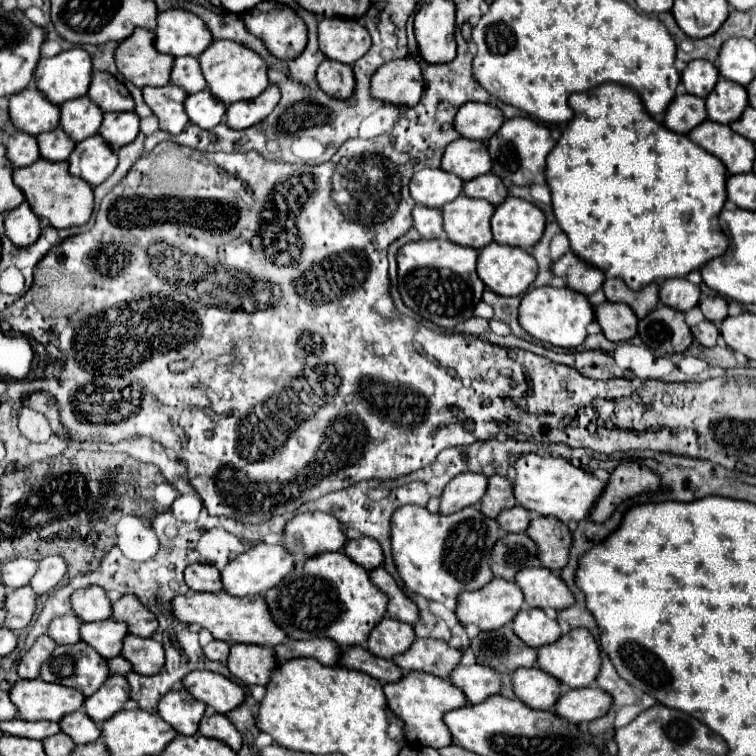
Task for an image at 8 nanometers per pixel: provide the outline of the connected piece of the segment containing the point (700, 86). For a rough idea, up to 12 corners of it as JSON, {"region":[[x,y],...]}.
{"region":[[692,60],[682,72],[688,94],[706,98],[718,80],[708,60]]}

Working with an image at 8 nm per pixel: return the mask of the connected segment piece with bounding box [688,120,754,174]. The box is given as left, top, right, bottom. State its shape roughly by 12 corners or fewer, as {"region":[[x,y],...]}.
{"region":[[704,120],[688,138],[730,174],[752,170],[754,144]]}

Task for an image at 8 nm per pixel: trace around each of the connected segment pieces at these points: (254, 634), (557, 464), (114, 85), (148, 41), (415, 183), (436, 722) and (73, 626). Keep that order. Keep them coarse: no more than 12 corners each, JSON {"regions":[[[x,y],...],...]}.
{"regions":[[[176,596],[180,622],[228,644],[274,647],[288,636],[264,596]],[[522,454],[514,496],[562,522],[590,516],[606,482],[564,458]],[[94,72],[88,98],[102,112],[132,112],[114,76]],[[136,28],[114,52],[118,72],[138,88],[168,84],[174,56]],[[420,170],[410,196],[442,208],[462,192],[462,180],[444,170]],[[408,672],[384,686],[414,746],[444,748],[444,716],[468,704],[444,678]],[[72,612],[50,622],[56,644],[80,642],[82,620]]]}

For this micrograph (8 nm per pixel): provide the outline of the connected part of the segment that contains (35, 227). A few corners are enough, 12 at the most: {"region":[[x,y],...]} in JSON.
{"region":[[26,202],[6,212],[4,228],[14,246],[30,246],[40,222]]}

